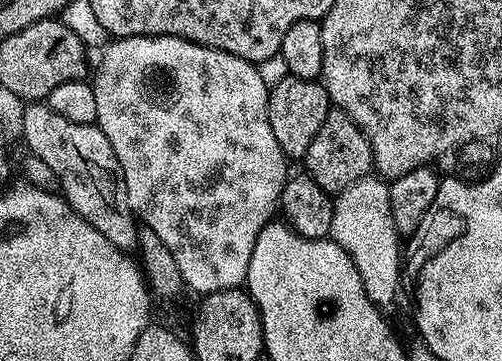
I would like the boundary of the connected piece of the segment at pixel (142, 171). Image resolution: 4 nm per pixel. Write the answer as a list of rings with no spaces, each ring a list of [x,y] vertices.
[[[178,36],[114,38],[105,45],[102,54],[98,73],[92,76],[96,94],[97,125],[108,138],[108,142],[112,142],[116,162],[120,162],[120,170],[124,174],[124,186],[128,190],[128,206],[131,213],[143,225],[157,233],[157,237],[168,246],[169,253],[176,258],[182,283],[187,289],[191,288],[192,291],[198,292],[197,294],[205,294],[216,290],[243,287],[248,274],[248,262],[252,262],[252,250],[256,250],[256,238],[260,238],[260,230],[264,230],[264,226],[275,219],[280,208],[282,191],[288,179],[288,171],[286,172],[288,157],[280,150],[280,142],[276,142],[276,134],[272,134],[272,126],[268,122],[270,88],[264,82],[264,78],[260,78],[257,67],[244,58],[236,58],[232,54],[203,44],[193,44],[190,40],[182,40]]]

